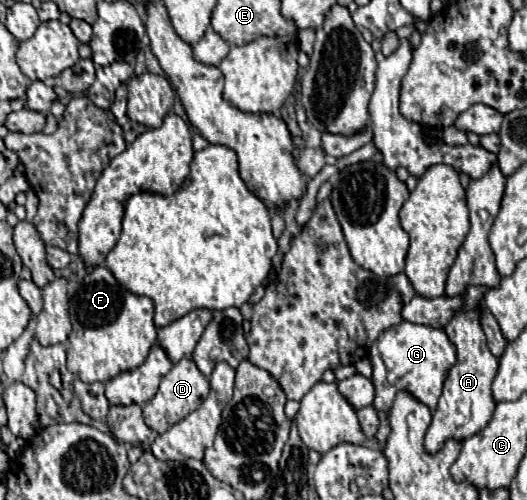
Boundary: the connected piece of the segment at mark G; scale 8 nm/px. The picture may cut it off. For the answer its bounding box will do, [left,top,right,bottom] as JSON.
[368,322,456,444]

